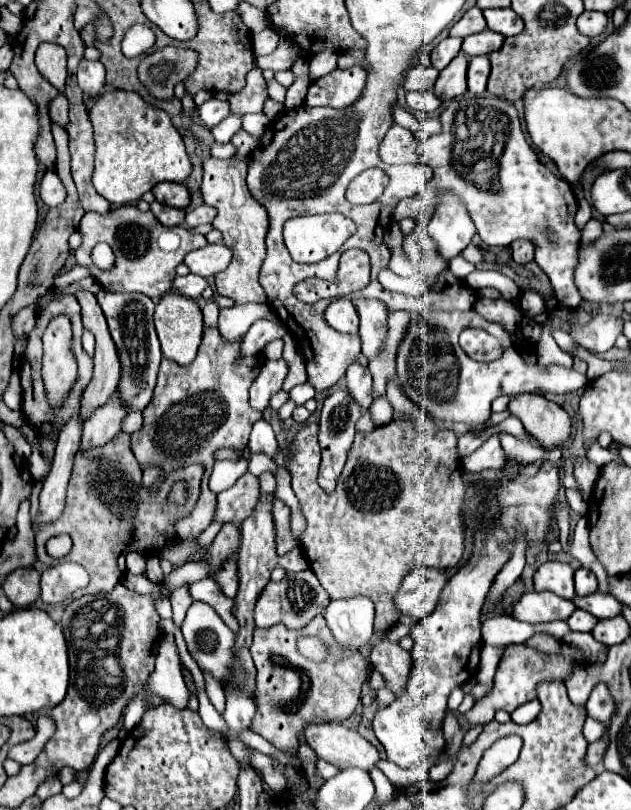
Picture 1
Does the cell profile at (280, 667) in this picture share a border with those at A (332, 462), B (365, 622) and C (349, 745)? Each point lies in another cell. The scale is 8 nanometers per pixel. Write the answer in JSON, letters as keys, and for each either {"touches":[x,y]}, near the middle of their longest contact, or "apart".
{"A":"apart","B":{"touches":[334,636]},"C":{"touches":[320,722]}}

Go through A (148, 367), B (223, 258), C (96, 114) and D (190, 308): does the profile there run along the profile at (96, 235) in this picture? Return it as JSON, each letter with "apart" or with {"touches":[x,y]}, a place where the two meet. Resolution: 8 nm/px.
{"A":{"touches":[130,292]},"B":{"touches":[194,250]},"C":{"touches":[126,204]},"D":{"touches":[164,294]}}

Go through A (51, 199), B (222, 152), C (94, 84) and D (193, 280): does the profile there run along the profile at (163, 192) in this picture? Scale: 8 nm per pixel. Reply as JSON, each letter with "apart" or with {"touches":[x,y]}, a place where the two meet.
{"A":"apart","B":"apart","C":"apart","D":"apart"}

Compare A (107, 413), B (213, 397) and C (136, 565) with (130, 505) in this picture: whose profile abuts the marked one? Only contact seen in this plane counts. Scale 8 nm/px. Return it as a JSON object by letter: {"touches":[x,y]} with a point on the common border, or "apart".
{"A":{"touches":[101,445]},"B":{"touches":[134,454]},"C":{"touches":[131,549]}}

